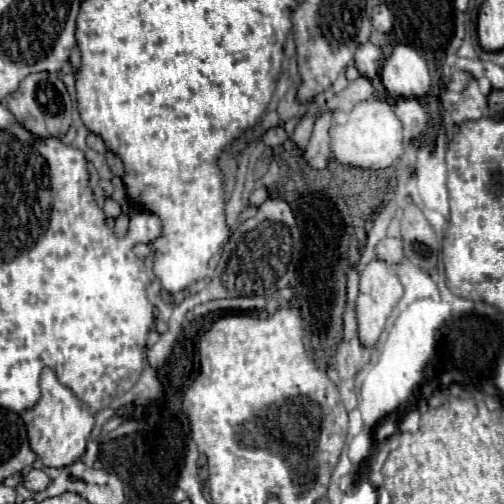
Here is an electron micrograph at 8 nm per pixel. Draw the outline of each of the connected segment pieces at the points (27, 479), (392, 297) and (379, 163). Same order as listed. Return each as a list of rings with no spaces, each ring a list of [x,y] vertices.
[[[31,468],[25,476],[23,476],[23,486],[29,490],[29,492],[43,492],[47,486],[49,486],[51,478],[43,472],[43,470],[37,470],[37,468]]]
[[[371,260],[363,270],[361,270],[361,282],[359,282],[359,298],[357,298],[357,324],[359,324],[359,338],[365,346],[373,346],[383,332],[385,320],[393,306],[399,302],[403,296],[403,286],[397,278],[397,274],[391,272],[389,264],[385,260]]]
[[[375,98],[359,102],[349,114],[349,120],[345,124],[337,124],[331,128],[331,150],[335,158],[343,164],[371,170],[387,168],[405,152],[401,120],[395,116],[389,102]]]

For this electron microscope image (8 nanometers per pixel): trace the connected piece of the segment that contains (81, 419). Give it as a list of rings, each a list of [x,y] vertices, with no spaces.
[[[45,368],[41,374],[41,398],[39,402],[21,414],[31,450],[43,460],[47,468],[63,468],[77,462],[87,448],[89,434],[95,426],[95,414],[85,402],[81,402],[67,386],[63,386],[53,370]]]

